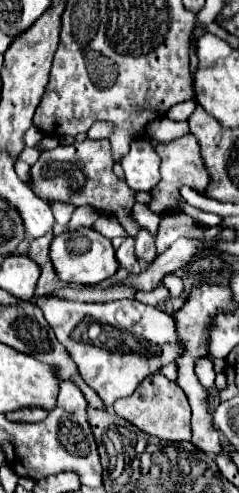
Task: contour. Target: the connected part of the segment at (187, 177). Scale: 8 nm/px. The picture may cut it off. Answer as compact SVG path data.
M183 136L179 140L167 142L167 144L157 144L157 154L161 156L161 182L153 192L153 202L149 204L153 212L157 214L169 214L169 212L179 212L177 206L177 196L179 194L179 184L187 184L195 190L201 190L207 186L207 172L203 170L203 160L199 158L199 144L195 136Z

